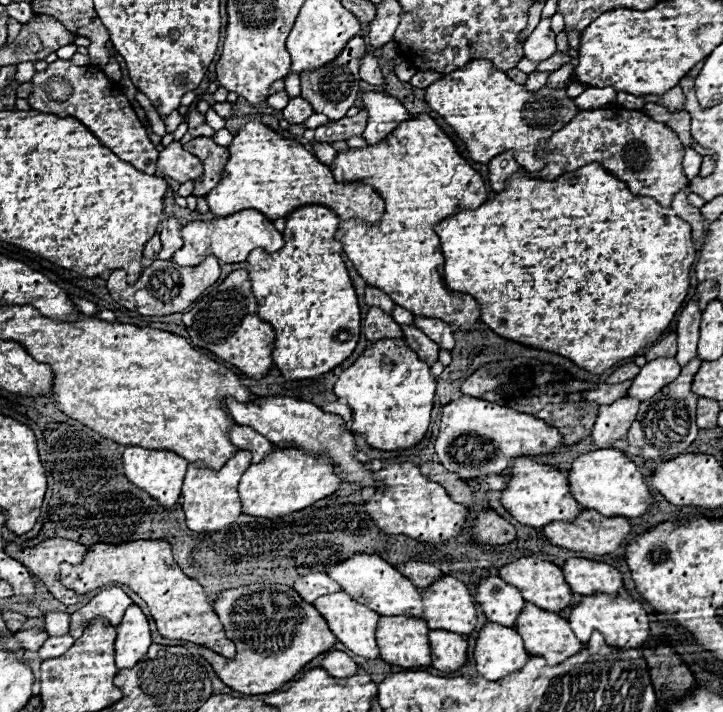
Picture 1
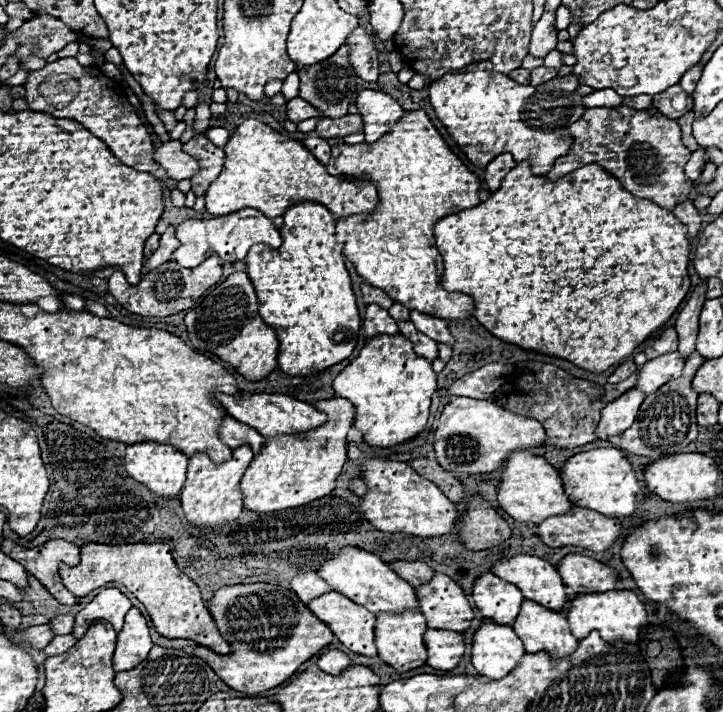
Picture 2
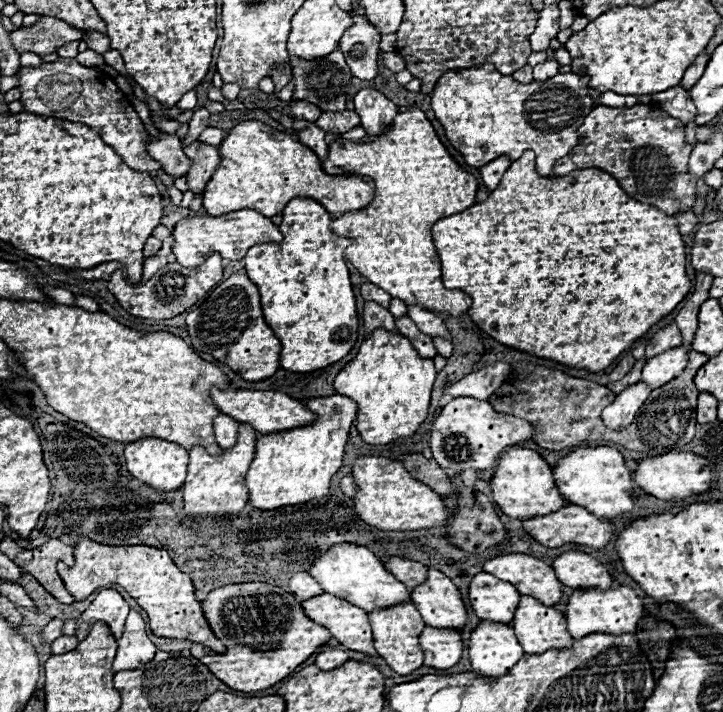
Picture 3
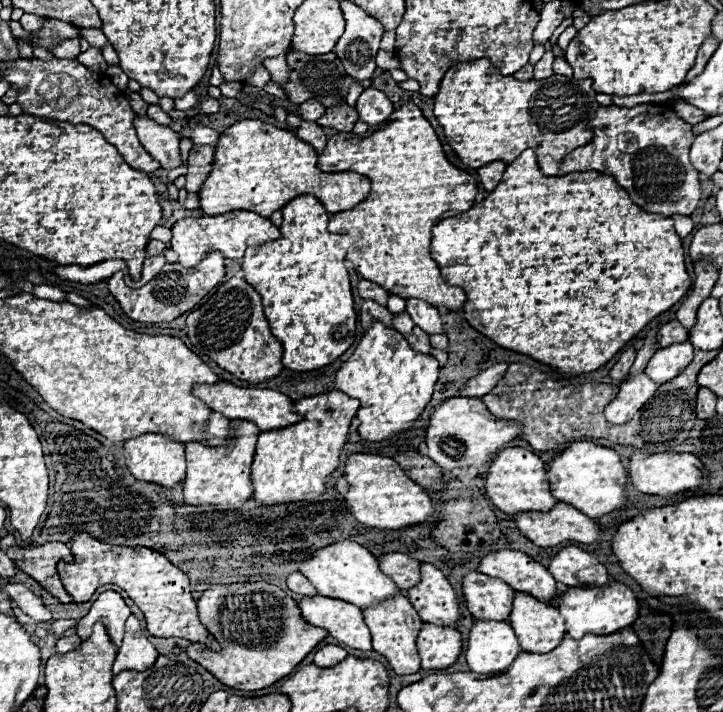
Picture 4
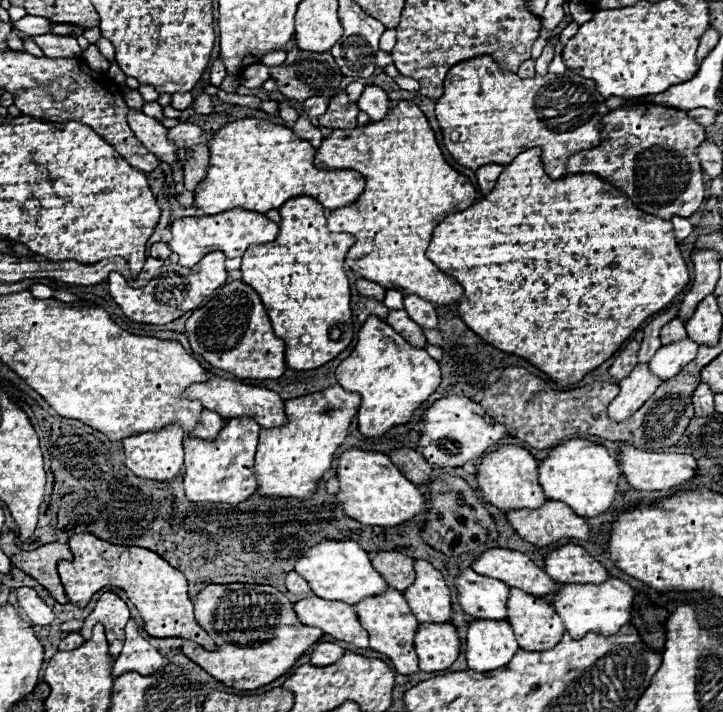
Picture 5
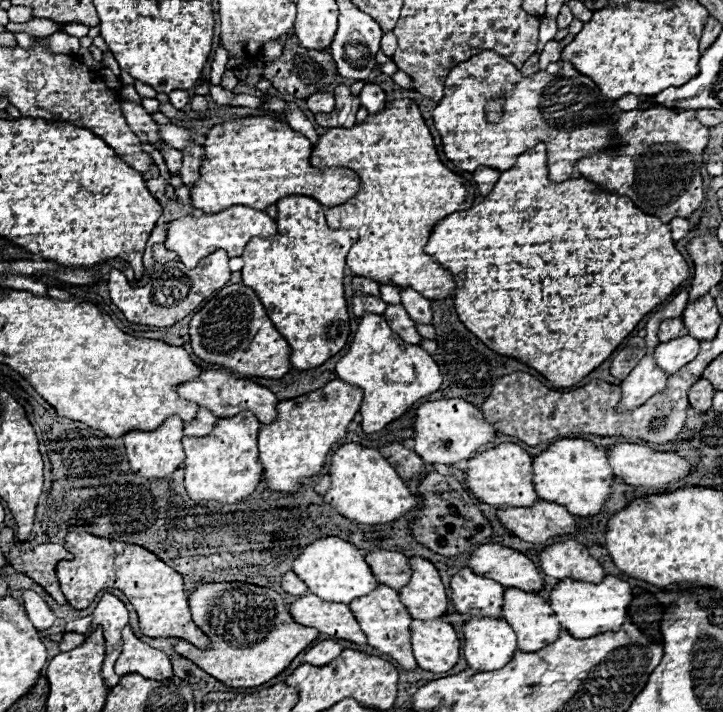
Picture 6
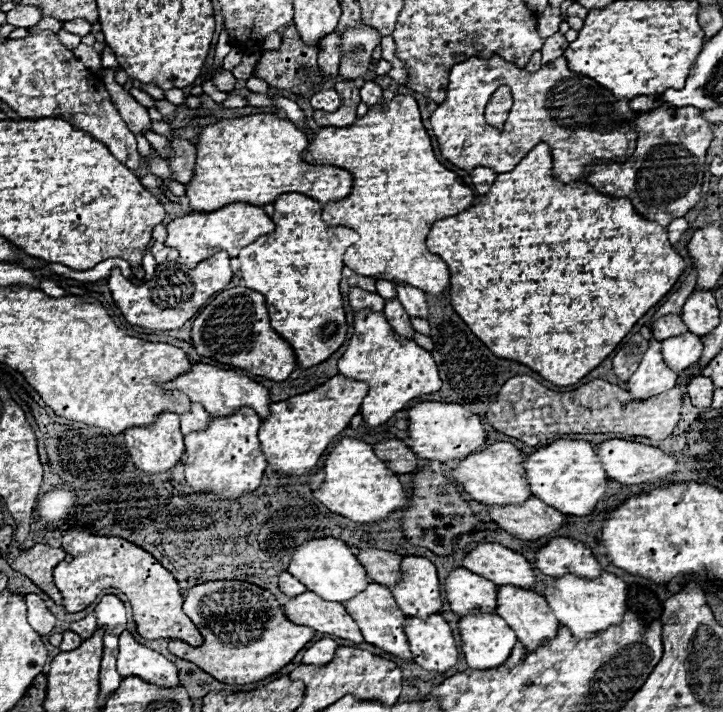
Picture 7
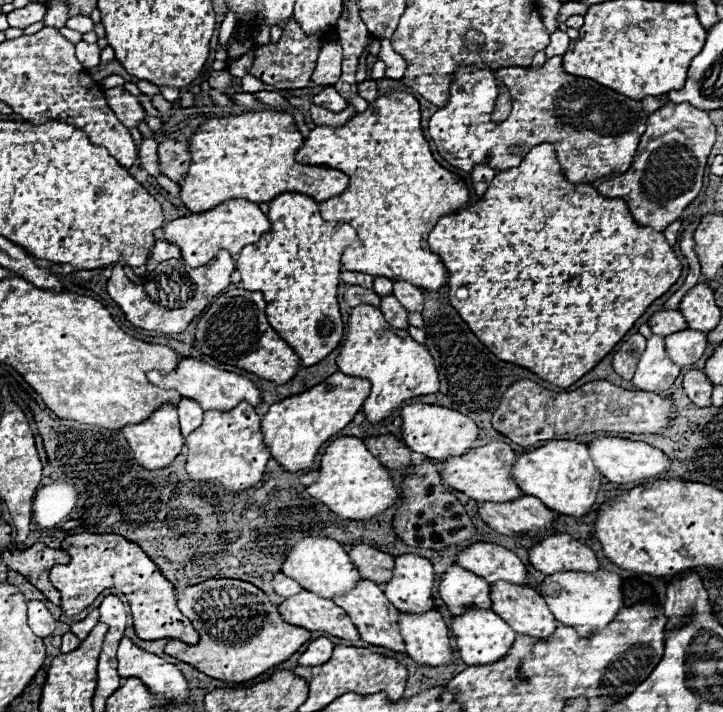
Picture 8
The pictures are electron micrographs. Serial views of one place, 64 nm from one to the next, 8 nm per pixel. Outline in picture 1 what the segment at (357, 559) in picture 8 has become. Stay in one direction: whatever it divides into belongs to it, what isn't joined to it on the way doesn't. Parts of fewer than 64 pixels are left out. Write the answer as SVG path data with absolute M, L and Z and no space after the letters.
M406 562L406 564L398 564L396 570L402 576L406 576L418 588L426 588L426 584L432 584L434 580L438 580L440 576L444 576L436 566L426 564L426 562Z

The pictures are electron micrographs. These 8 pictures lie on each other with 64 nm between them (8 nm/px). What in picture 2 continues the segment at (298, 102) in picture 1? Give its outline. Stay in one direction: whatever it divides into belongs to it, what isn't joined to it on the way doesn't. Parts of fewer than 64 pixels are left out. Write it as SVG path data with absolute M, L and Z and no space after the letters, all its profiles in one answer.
M292 98L292 100L288 100L286 108L288 108L288 118L290 118L294 124L298 124L298 122L302 122L302 120L308 120L308 118L318 118L318 116L320 116L320 112L318 112L312 104L308 104L306 100L302 100L302 98Z

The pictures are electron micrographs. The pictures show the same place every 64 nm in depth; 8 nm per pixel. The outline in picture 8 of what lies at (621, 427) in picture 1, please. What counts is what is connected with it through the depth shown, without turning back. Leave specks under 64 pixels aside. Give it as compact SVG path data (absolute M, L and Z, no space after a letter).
M652 334L646 342L644 354L638 360L632 382L638 386L638 390L662 392L674 384L678 374L680 368L670 360L670 356L666 356L664 338Z

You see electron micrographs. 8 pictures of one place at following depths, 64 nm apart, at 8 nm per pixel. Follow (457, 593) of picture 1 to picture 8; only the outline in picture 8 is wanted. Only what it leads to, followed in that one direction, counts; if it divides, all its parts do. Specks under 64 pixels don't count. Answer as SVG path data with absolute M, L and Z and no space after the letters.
M400 554L394 558L392 578L384 584L384 594L400 612L422 614L432 610L432 588L434 572L426 558L416 554Z

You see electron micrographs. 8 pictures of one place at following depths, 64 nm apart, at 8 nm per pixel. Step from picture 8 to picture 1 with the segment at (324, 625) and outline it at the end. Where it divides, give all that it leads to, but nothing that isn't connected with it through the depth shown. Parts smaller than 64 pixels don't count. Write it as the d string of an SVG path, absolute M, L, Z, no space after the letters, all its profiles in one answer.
M334 592L334 594L326 594L320 596L318 600L314 600L314 608L322 614L322 618L328 622L330 630L334 632L334 636L354 654L364 656L364 658L378 658L378 646L376 646L376 624L380 620L380 614L376 614L374 610L358 604L356 600L352 600L346 592Z

